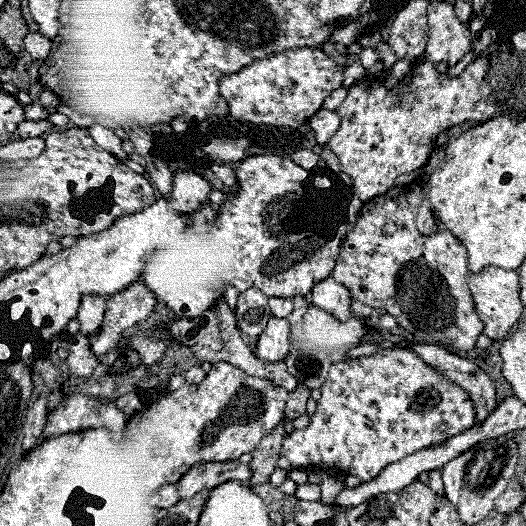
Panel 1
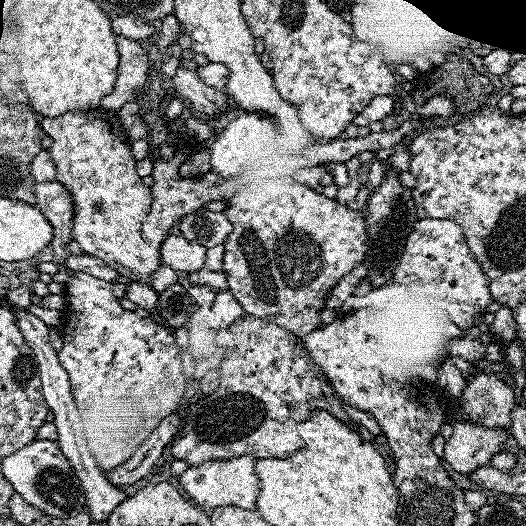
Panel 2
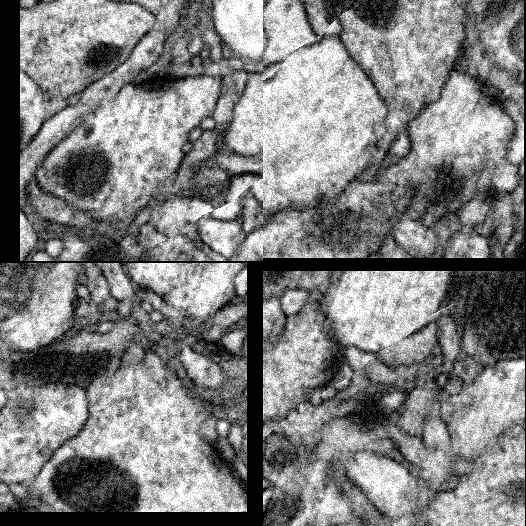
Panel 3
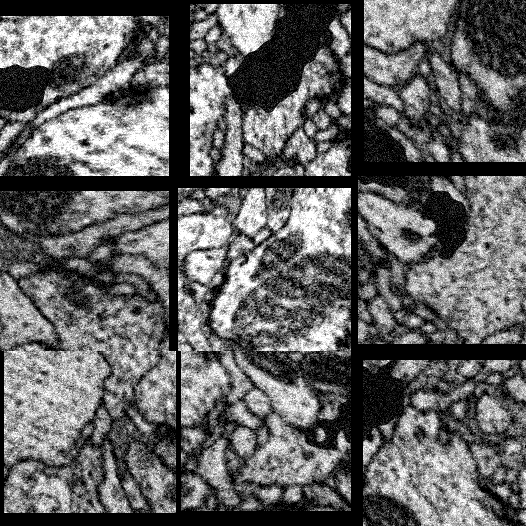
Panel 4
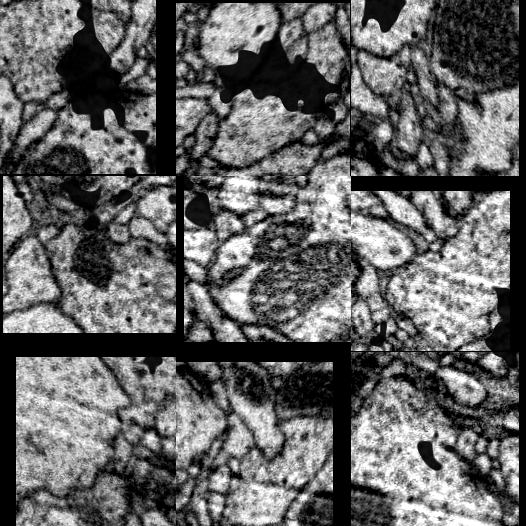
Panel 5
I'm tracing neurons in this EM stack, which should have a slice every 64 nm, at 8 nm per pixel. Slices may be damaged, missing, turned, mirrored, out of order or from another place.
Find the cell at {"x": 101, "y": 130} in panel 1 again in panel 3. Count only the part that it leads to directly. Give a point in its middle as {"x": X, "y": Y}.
{"x": 157, "y": 302}

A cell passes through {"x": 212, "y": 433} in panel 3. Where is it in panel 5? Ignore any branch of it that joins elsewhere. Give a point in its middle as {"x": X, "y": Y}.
{"x": 467, "y": 439}

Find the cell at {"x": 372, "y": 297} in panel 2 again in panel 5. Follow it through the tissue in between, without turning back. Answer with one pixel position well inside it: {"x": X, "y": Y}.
{"x": 239, "y": 443}

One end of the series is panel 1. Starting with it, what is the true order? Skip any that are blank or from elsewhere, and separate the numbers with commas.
1, 2, 3, 5, 4

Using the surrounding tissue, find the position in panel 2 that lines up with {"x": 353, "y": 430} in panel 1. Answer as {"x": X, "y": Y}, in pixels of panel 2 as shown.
{"x": 108, "y": 344}

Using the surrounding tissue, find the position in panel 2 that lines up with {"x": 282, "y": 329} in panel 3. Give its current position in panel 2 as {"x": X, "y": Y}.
{"x": 67, "y": 187}

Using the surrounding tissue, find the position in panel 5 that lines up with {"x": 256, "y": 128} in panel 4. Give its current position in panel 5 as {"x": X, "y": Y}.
{"x": 228, "y": 146}

